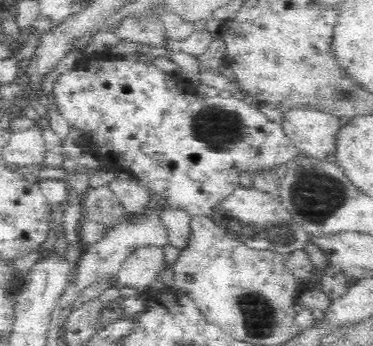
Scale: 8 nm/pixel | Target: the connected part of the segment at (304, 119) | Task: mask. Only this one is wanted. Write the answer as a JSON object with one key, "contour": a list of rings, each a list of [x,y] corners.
{"contour":[[[294,107],[284,114],[282,127],[304,157],[325,159],[335,151],[339,119],[313,107]]]}

